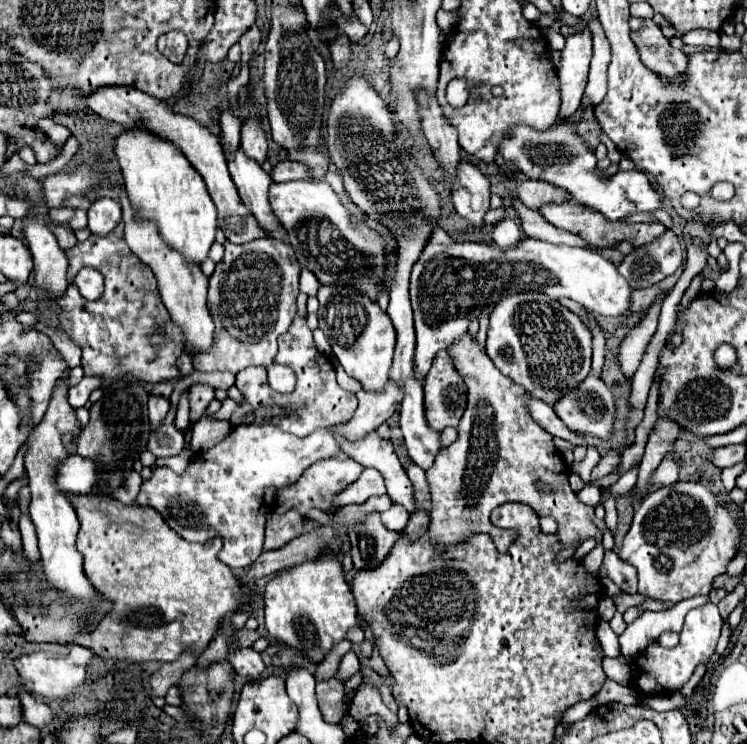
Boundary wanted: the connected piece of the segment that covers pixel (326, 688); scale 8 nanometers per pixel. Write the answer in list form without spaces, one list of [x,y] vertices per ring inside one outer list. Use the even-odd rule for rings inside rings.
[[[337,680],[317,682],[317,700],[321,714],[329,720],[329,724],[339,724],[351,704],[351,696],[347,696],[345,686]]]

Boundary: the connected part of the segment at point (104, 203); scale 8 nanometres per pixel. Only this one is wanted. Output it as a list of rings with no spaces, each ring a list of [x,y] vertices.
[[[99,198],[89,208],[87,228],[91,230],[91,234],[105,236],[115,228],[117,222],[121,222],[121,206],[111,198]]]

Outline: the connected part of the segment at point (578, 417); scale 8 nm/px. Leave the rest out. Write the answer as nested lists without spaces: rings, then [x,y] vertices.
[[[587,376],[587,378],[577,386],[577,390],[565,394],[565,396],[555,404],[555,412],[557,412],[557,416],[567,424],[569,430],[579,432],[579,434],[583,434],[583,436],[595,436],[595,438],[601,438],[601,440],[609,440],[611,434],[613,434],[613,424],[615,424],[617,408],[615,408],[615,398],[613,398],[613,394],[611,394],[609,388],[603,384],[603,380],[601,380],[601,378],[595,378],[595,376]]]

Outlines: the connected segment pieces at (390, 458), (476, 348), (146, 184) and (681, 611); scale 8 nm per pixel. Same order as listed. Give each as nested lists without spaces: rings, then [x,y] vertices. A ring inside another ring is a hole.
[[[373,432],[365,440],[357,440],[357,444],[345,444],[343,452],[347,456],[351,456],[353,460],[357,460],[359,464],[377,468],[381,472],[381,476],[385,478],[387,494],[393,500],[393,504],[403,506],[409,514],[413,514],[417,510],[413,484],[407,478],[399,458],[393,450],[391,440],[383,440]]]
[[[469,334],[453,344],[449,354],[467,384],[469,402],[457,426],[459,438],[445,452],[439,452],[435,464],[425,472],[431,492],[431,522],[427,532],[433,548],[449,550],[469,540],[469,536],[489,530],[491,512],[515,498],[529,504],[541,518],[551,516],[557,522],[557,538],[565,548],[595,536],[595,510],[577,500],[569,488],[567,464],[553,446],[553,436],[525,412],[527,392],[493,366],[485,350]],[[537,480],[547,484],[549,490],[539,490]]]
[[[141,128],[123,130],[115,138],[115,154],[135,216],[143,222],[153,222],[161,240],[187,262],[201,264],[215,242],[217,208],[197,170],[181,156],[181,152],[177,152],[177,148],[173,148],[173,144],[153,140],[153,136],[141,132]]]
[[[695,596],[689,600],[683,600],[681,604],[675,604],[669,610],[663,612],[643,612],[635,622],[631,622],[625,632],[619,636],[621,654],[627,660],[633,660],[639,656],[639,652],[655,642],[661,632],[679,632],[683,626],[683,618],[691,608],[697,608],[701,604],[707,604],[707,596]]]

